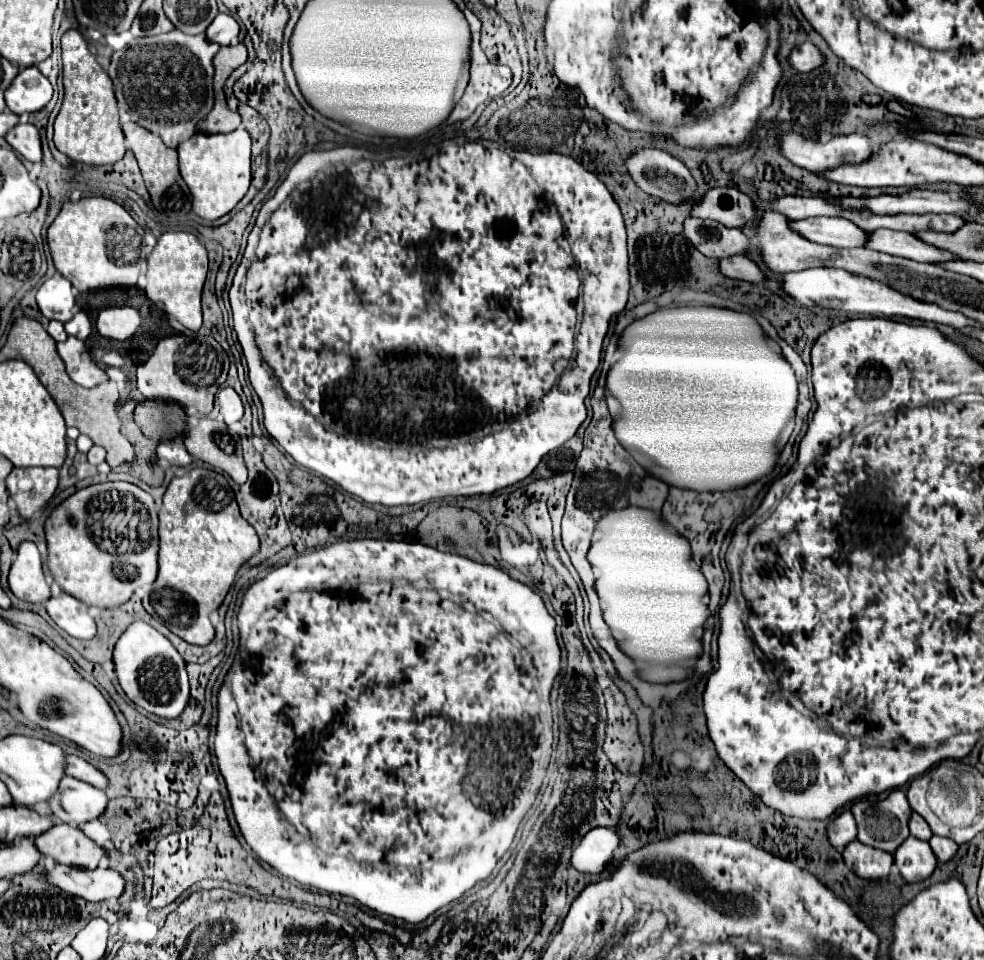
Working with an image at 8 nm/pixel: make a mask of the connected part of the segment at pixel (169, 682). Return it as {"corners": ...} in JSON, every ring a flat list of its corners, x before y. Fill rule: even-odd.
{"corners":[[135,621,133,625,129,625,115,645,113,661,117,665,119,685,135,705,163,719,175,719,183,713,189,701,185,661,171,645,171,641,157,629,143,621]]}

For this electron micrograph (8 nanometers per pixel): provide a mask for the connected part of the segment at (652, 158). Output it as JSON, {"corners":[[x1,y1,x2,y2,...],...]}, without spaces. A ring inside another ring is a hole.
{"corners":[[641,149,627,161,627,171,631,173,633,181,639,189,643,189,649,195,655,195,659,199,665,199,669,203,683,203,695,197,697,183,691,175,691,171,675,157,661,149]]}

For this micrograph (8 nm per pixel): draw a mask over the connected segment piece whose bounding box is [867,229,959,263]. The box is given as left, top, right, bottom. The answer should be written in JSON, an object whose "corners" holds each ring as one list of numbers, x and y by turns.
{"corners":[[877,229,875,233,869,233,869,249,921,261,921,263,945,263,945,261,955,261,959,259,955,253,937,249,919,237,911,233,901,233,901,231,889,231,889,229]]}

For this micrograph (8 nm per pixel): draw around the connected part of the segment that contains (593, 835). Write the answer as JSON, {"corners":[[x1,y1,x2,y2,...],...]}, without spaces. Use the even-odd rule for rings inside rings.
{"corners":[[609,827,591,829,581,839,577,849,573,849,571,865,581,873,601,873,611,861,611,855,617,845,619,845,619,837,615,835,613,829]]}

